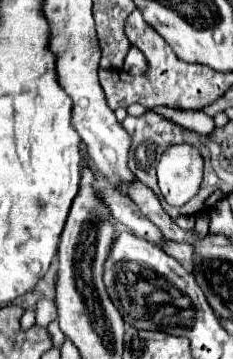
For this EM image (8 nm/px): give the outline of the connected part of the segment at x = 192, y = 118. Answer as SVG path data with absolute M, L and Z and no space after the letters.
M155 107L153 111L167 117L173 123L179 123L183 128L197 131L199 135L207 135L215 127L213 117L209 117L207 113L203 113L199 109L197 111L195 109L187 111L187 109L173 109L173 107L169 107L169 109L167 107Z

